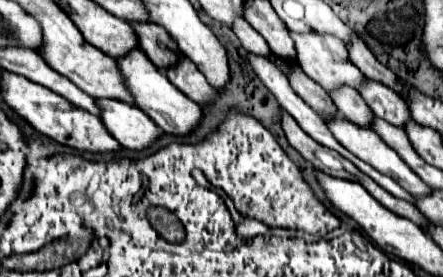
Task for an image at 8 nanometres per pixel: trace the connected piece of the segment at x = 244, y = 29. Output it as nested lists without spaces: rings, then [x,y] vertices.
[[[237,19],[231,29],[235,31],[235,35],[239,37],[241,45],[243,45],[249,53],[253,53],[253,55],[263,55],[263,57],[271,55],[271,49],[269,49],[269,45],[267,45],[267,41],[265,41],[245,19]]]

